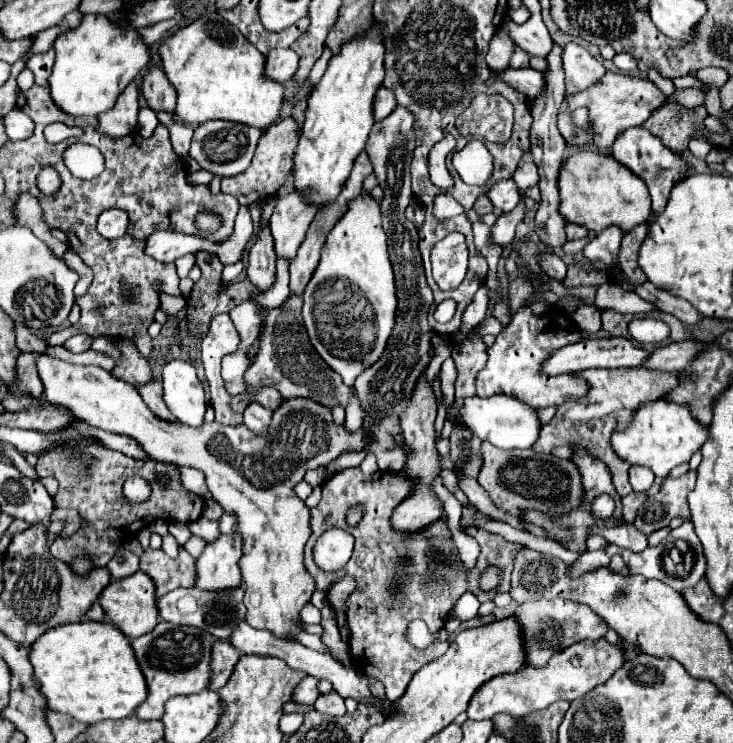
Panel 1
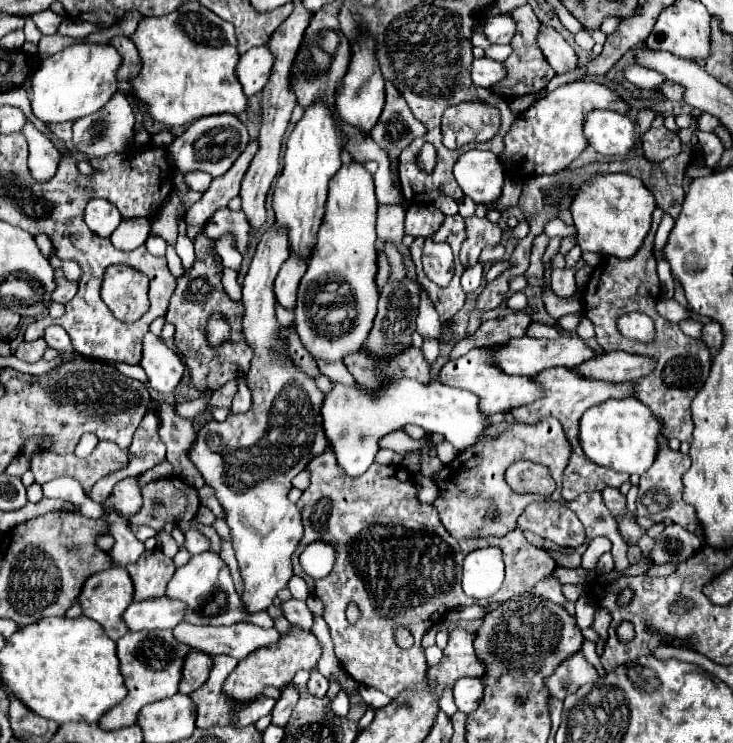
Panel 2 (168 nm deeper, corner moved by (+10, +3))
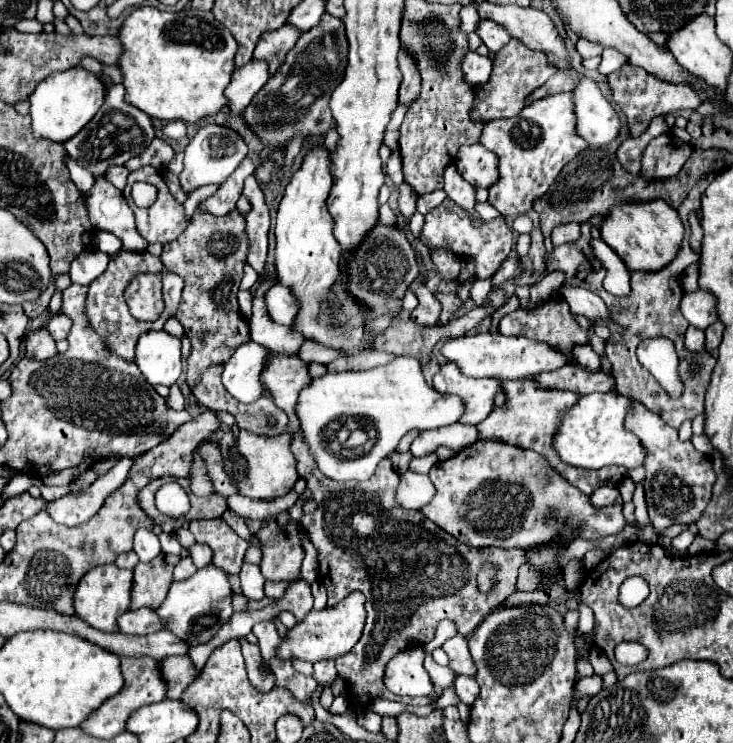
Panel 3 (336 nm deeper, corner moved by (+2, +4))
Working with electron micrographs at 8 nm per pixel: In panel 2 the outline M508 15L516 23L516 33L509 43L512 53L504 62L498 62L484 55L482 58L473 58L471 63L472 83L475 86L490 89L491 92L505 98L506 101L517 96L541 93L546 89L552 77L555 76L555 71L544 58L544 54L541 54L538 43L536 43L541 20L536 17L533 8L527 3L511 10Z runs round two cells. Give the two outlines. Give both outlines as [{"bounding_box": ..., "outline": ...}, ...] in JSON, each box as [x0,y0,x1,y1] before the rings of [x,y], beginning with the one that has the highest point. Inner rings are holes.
[{"bounding_box":[489,3,555,101],"outline":[[[527,3],[524,6],[511,10],[508,15],[516,23],[516,33],[509,43],[512,53],[504,62],[501,62],[502,67],[505,67],[505,78],[502,78],[502,81],[499,81],[497,85],[489,88],[491,92],[498,94],[501,98],[505,98],[506,101],[517,96],[541,93],[546,89],[552,77],[555,76],[555,71],[544,58],[544,54],[541,54],[538,43],[536,43],[541,20],[536,17],[533,8]]]},{"bounding_box":[471,55,505,89],"outline":[[[484,55],[482,58],[473,58],[471,63],[471,80],[475,86],[489,89],[497,85],[502,78],[505,78],[505,67],[502,63]]]}]

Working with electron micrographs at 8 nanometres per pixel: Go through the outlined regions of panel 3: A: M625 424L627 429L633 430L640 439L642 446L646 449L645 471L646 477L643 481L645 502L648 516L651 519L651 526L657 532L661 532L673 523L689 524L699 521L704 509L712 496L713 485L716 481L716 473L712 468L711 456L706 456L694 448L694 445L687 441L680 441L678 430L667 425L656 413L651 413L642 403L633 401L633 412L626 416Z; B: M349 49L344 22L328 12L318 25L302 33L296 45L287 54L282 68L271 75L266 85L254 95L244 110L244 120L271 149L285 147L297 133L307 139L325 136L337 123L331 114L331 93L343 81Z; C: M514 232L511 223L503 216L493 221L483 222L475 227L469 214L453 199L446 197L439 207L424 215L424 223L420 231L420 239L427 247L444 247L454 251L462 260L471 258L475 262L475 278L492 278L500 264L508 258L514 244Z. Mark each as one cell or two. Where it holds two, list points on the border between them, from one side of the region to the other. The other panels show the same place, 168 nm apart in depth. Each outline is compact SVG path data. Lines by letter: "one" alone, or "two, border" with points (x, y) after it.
A: one
B: one
C: one

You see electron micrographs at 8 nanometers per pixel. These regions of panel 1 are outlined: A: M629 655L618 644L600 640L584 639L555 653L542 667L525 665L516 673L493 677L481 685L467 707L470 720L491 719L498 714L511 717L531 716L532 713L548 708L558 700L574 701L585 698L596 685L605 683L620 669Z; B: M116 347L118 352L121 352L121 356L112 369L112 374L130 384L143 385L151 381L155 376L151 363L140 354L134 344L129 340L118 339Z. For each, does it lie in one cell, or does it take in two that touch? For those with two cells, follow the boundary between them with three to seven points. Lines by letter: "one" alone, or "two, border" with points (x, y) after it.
A: one
B: one

